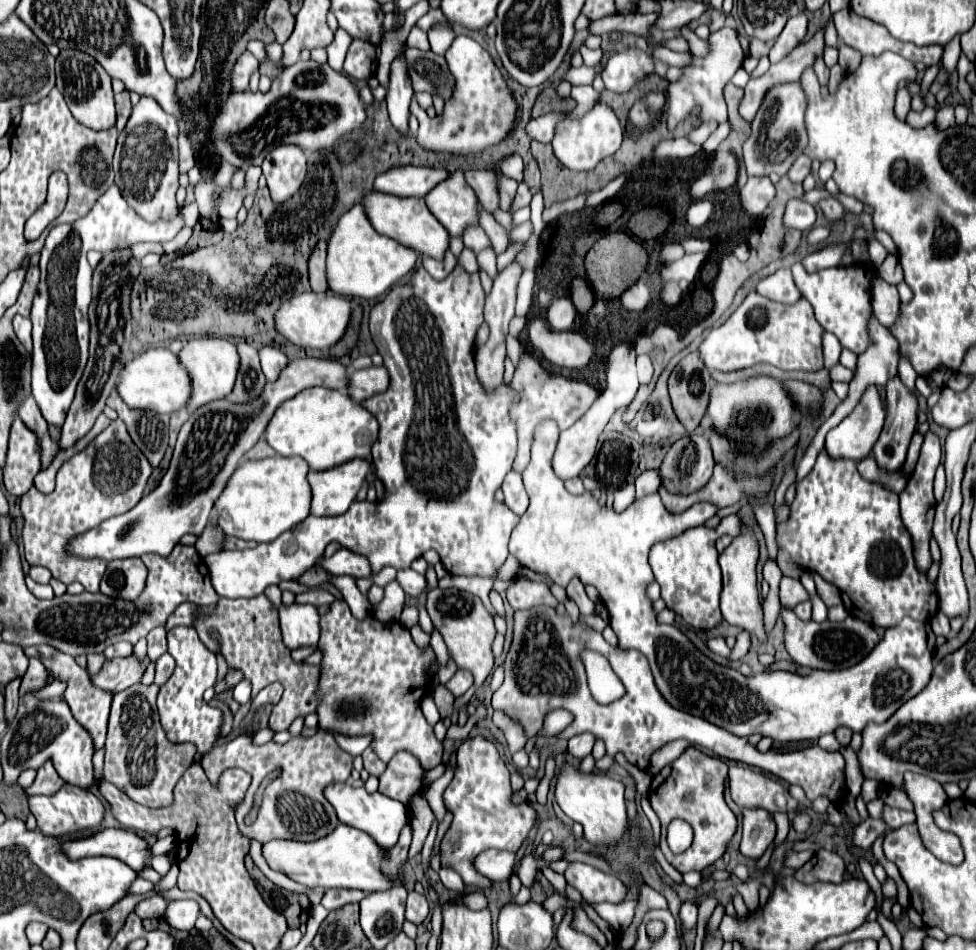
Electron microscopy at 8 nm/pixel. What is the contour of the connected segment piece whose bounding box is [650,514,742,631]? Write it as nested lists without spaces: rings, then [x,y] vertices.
[[[736,514],[724,517],[716,529],[700,525],[684,531],[682,535],[656,543],[650,551],[650,567],[654,579],[660,583],[660,595],[668,609],[680,615],[696,631],[710,631],[722,623],[722,613],[718,607],[722,577],[718,567],[718,551],[714,547],[716,539],[723,535],[737,536],[741,532],[742,520]]]

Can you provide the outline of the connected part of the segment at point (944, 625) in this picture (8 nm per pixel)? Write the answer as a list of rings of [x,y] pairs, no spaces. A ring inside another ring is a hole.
[[[936,613],[936,617],[932,621],[928,621],[934,635],[942,635],[942,637],[948,637],[950,635],[950,619],[944,617],[944,613]]]

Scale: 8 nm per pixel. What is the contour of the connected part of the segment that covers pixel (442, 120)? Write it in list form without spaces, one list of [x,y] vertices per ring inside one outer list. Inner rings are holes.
[[[464,35],[452,41],[444,57],[452,75],[456,77],[456,87],[452,97],[444,105],[444,113],[434,119],[430,119],[415,97],[412,97],[410,113],[420,121],[420,129],[416,133],[418,143],[426,149],[444,153],[474,153],[500,143],[514,127],[514,113],[518,103],[514,101],[492,57],[474,39]]]

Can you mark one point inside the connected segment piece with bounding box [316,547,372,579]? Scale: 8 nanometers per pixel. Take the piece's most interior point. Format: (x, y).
(343, 562)

